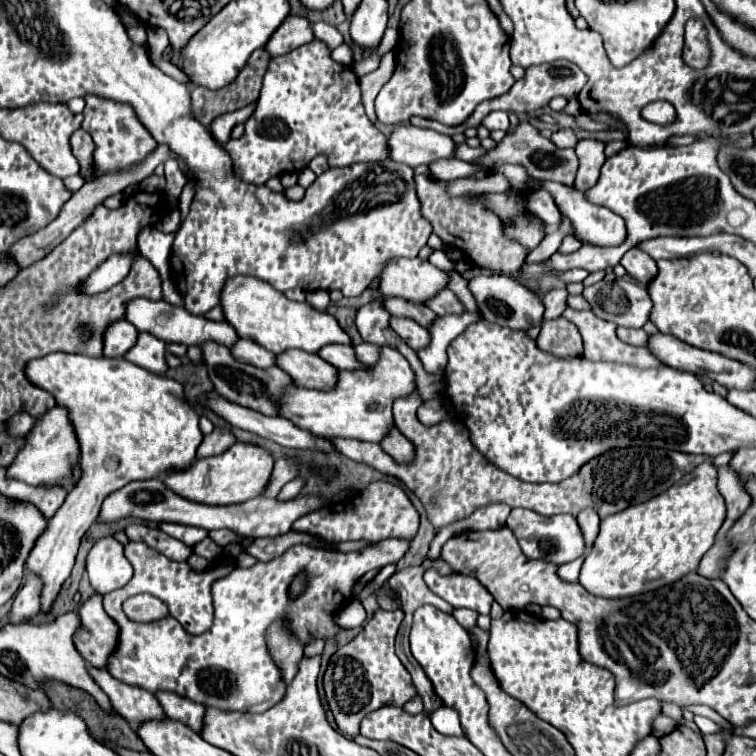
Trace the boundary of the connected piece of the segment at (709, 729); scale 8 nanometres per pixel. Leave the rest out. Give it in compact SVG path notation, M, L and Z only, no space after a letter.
M694 716L694 724L698 726L698 730L706 736L706 734L718 734L718 732L722 732L722 726L720 724L716 724L714 720L710 720L710 718L704 718L704 716Z

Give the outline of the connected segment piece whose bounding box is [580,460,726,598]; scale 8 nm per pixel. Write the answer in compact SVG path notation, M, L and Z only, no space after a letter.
M708 460L660 496L604 518L594 546L584 558L580 584L596 596L626 598L658 590L696 572L726 514L716 482L716 468Z

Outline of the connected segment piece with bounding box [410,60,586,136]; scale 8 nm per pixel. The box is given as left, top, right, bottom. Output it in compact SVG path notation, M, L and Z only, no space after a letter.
M556 60L556 62L548 62L548 64L538 64L538 66L526 68L524 78L516 80L514 86L510 88L510 92L506 92L506 94L502 94L502 96L498 96L498 98L492 98L492 100L486 100L486 102L478 104L476 110L472 112L472 116L470 116L468 120L464 120L462 124L458 124L458 126L446 126L446 124L440 124L440 122L436 122L436 120L426 120L426 118L420 118L420 116L412 116L412 118L410 118L410 124L414 124L414 126L424 126L424 128L432 128L432 130L436 130L436 132L442 132L442 134L452 136L452 134L458 134L458 132L462 132L462 130L466 130L466 128L476 128L476 126L484 120L484 116L488 116L488 114L494 112L494 110L514 112L514 114L520 116L520 114L528 114L528 112L534 112L534 110L538 110L538 108L544 108L544 106L546 106L552 98L556 98L556 96L564 96L564 98L568 98L568 100L570 100L570 98L576 98L578 92L582 90L582 86L584 86L584 82L586 82L584 72L582 72L576 64L572 64L572 62Z

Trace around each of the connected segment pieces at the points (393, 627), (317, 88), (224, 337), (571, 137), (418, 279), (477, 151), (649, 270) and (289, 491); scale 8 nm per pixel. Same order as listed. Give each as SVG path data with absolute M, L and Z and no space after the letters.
M378 608L374 616L364 624L360 634L346 646L340 646L330 658L328 670L324 674L324 692L340 732L348 734L350 738L358 736L360 720L366 714L388 704L404 706L412 696L416 696L412 676L394 654L394 636L402 618L402 610Z
M312 40L290 54L272 58L268 70L264 74L264 84L260 98L252 116L246 120L246 132L238 140L228 140L224 148L230 152L234 160L236 174L250 184L264 184L268 178L284 174L284 172L300 172L306 164L320 152L328 154L328 164L350 166L354 162L380 162L386 158L386 136L368 122L360 100L358 78L348 66L342 66L330 58L330 50L320 40Z
M136 298L136 300L130 300L126 304L126 312L124 312L124 318L128 322L132 322L136 326L138 332L150 332L150 334L156 334L156 338L162 338L164 342L184 342L186 346L198 346L200 342L206 342L206 340L216 340L224 346L230 346L230 342L238 340L236 332L232 330L232 326L228 326L226 322L210 322L206 320L204 316L194 316L194 314L188 314L186 308L182 306L172 306L164 300L158 300L158 302L152 302L152 300L146 300L146 298Z
M560 128L560 130L556 130L556 132L550 136L550 140L552 140L554 146L558 146L558 148L574 148L576 142L578 142L576 134L574 134L570 128Z
M392 258L384 264L378 280L382 294L424 304L432 294L446 288L448 274L422 258Z
M456 144L456 150L454 150L454 158L458 160L464 160L464 162L472 162L474 158L482 156L484 154L484 148L470 148L466 144Z
M632 248L632 250L628 250L624 256L622 256L622 260L620 260L620 264L626 268L626 272L634 278L634 280L638 280L638 282L642 282L642 284L648 284L654 276L656 276L656 262L646 254L646 252L642 252L640 248Z
M294 478L292 482L288 482L288 484L280 490L278 500L292 500L292 498L296 498L296 496L300 494L302 488L304 488L304 480L302 480L302 478Z

